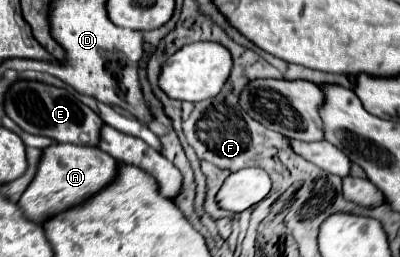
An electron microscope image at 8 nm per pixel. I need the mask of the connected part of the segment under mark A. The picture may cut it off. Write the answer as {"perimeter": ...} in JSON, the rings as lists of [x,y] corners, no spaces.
{"perimeter":[[[53,143],[51,147],[47,147],[41,153],[37,173],[35,173],[33,181],[29,183],[29,187],[25,189],[25,193],[21,195],[19,207],[31,221],[41,223],[51,213],[65,211],[81,201],[85,201],[87,197],[91,197],[93,193],[103,189],[109,181],[113,181],[115,175],[117,175],[117,161],[111,155],[107,155],[105,151],[101,151],[97,147],[89,147],[89,145]]]}

